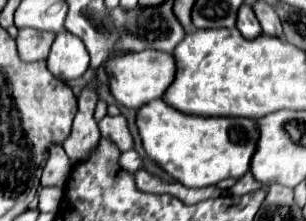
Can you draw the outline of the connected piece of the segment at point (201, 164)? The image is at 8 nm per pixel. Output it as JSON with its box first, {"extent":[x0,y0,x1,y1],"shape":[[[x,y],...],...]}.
{"extent":[137,100,257,188],"shape":[[[151,100],[137,112],[137,128],[143,150],[171,178],[187,188],[203,188],[225,178],[241,178],[257,144],[257,128],[249,118],[203,118],[169,108],[163,100]]]}

